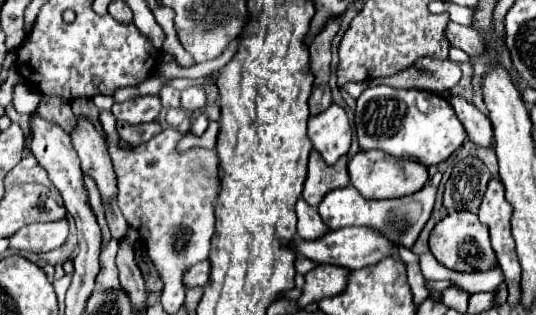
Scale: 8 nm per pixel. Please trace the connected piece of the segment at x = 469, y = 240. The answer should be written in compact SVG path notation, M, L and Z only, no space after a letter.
M469 211L449 213L445 219L441 219L431 231L429 247L435 259L453 271L461 271L461 273L489 271L497 265L495 251L489 243L489 229L477 219L475 213L469 213Z

